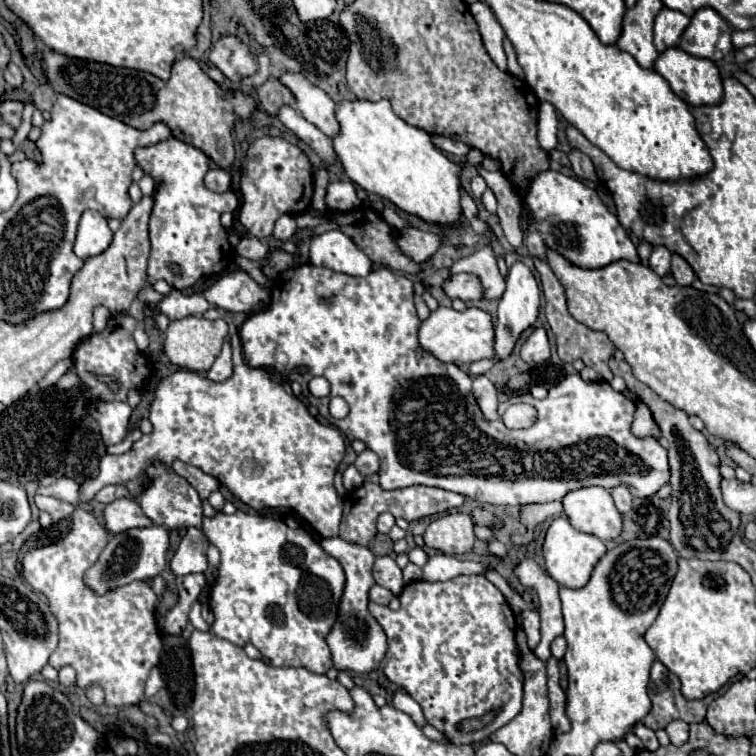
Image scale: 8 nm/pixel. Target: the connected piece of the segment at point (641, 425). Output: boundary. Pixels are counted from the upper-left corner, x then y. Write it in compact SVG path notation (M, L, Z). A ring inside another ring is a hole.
M636 403L638 409L636 409L636 421L632 423L632 433L636 433L638 437L644 437L644 435L656 435L662 443L662 435L660 435L660 429L656 427L654 419L652 419L652 413L650 409L644 405L644 403Z

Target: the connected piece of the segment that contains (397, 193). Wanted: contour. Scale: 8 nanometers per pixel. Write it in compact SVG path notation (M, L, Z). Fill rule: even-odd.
M368 99L340 101L336 121L340 131L332 137L332 145L350 181L390 199L398 209L418 215L428 223L452 225L460 221L460 165L442 155L426 131L394 115L386 99L374 103Z

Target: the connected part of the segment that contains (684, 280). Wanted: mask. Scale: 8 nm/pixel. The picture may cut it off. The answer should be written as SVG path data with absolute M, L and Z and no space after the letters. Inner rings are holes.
M672 255L672 275L674 275L674 279L676 279L676 283L678 285L682 285L682 287L686 287L686 285L692 285L692 281L696 279L696 275L694 275L694 271L692 271L692 267L688 265L688 261L686 259L682 259L680 255Z

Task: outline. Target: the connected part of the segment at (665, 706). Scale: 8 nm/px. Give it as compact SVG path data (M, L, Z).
M658 659L650 671L650 685L648 693L652 699L652 711L642 721L646 727L658 731L664 729L670 721L682 719L686 723L702 723L706 719L706 707L710 697L688 701L680 693L680 681L674 673L670 673Z

